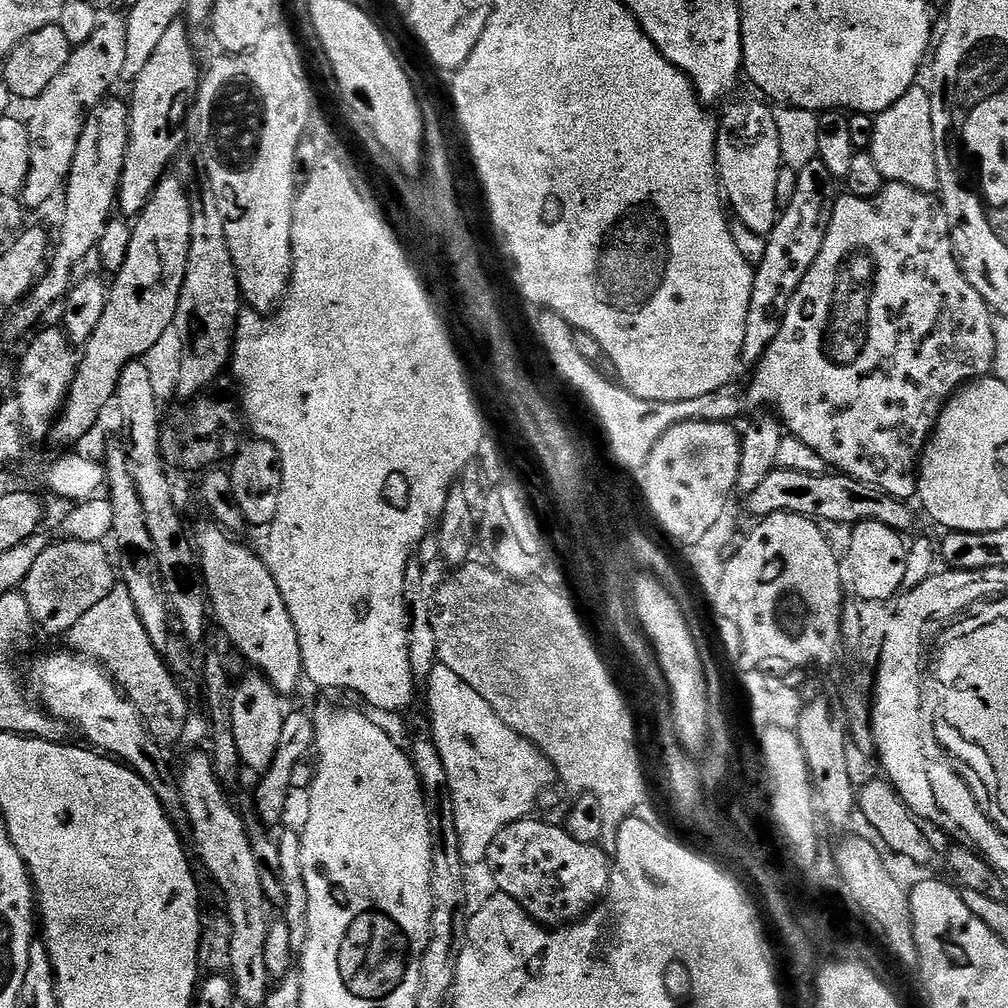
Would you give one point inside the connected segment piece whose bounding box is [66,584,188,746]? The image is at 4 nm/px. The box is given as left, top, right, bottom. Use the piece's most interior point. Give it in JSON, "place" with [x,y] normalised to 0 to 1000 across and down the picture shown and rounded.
{"place":[110,624]}

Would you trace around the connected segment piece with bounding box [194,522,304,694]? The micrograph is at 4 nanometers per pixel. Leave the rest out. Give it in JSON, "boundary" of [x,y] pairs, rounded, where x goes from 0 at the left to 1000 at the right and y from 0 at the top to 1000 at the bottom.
{"boundary":[[[210,518],[205,519],[192,528],[192,543],[208,596],[208,607],[213,618],[214,615],[218,618],[218,623],[226,630],[227,637],[235,643],[234,647],[243,656],[246,654],[251,659],[249,661],[251,664],[261,668],[263,674],[270,678],[275,687],[284,688],[284,687],[292,686],[294,678],[302,671],[298,634],[286,608],[284,597],[280,593],[268,565],[255,549],[253,552],[244,541],[237,540],[234,534],[227,531],[223,525]]]}

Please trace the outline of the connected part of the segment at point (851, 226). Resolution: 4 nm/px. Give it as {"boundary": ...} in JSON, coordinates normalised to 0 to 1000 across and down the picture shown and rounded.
{"boundary":[[[878,182],[869,194],[863,196],[837,192],[829,198],[826,212],[818,230],[818,239],[808,256],[808,264],[796,276],[796,284],[784,296],[776,323],[768,339],[758,348],[758,354],[748,362],[746,382],[742,385],[742,397],[746,401],[763,401],[765,408],[785,432],[792,434],[808,450],[815,450],[822,465],[838,472],[846,472],[860,480],[866,480],[894,498],[908,493],[911,488],[911,457],[921,438],[933,408],[953,383],[976,375],[985,368],[988,359],[986,311],[979,300],[962,284],[952,267],[952,259],[944,240],[944,225],[936,201],[926,191],[914,190],[901,183]]]}

